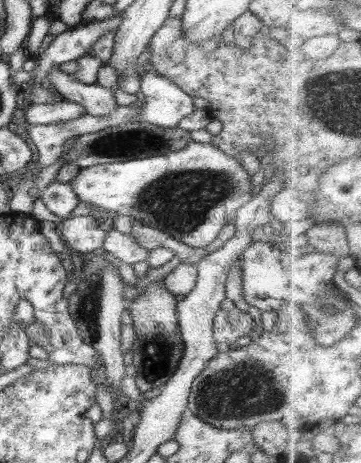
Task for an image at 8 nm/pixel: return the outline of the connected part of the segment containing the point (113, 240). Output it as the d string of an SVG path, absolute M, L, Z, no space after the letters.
M117 229L108 230L106 234L101 252L108 252L131 266L141 260L148 260L150 251L138 245L132 235L119 232Z

